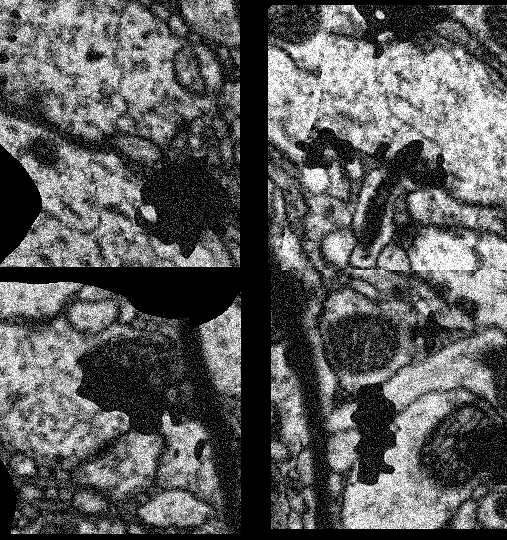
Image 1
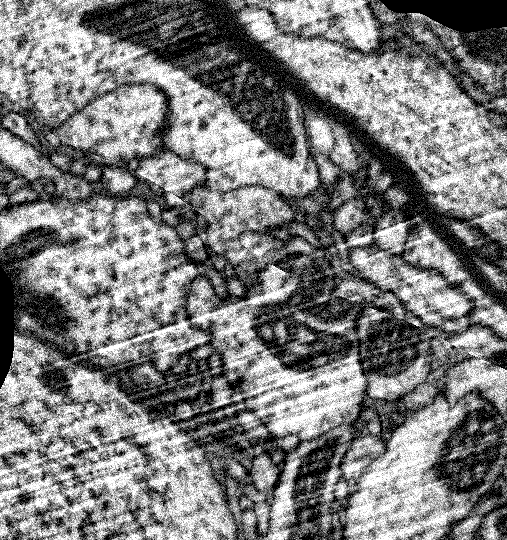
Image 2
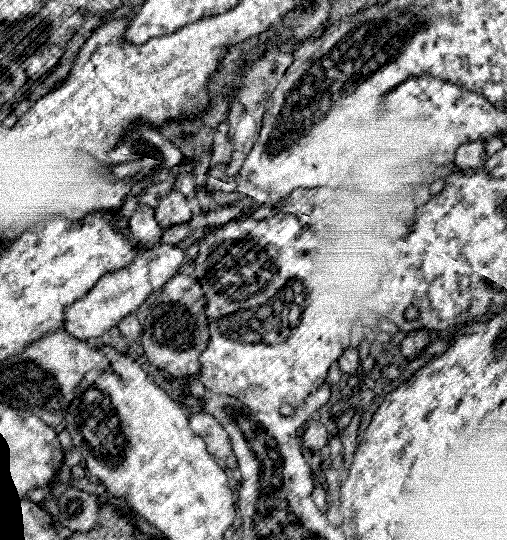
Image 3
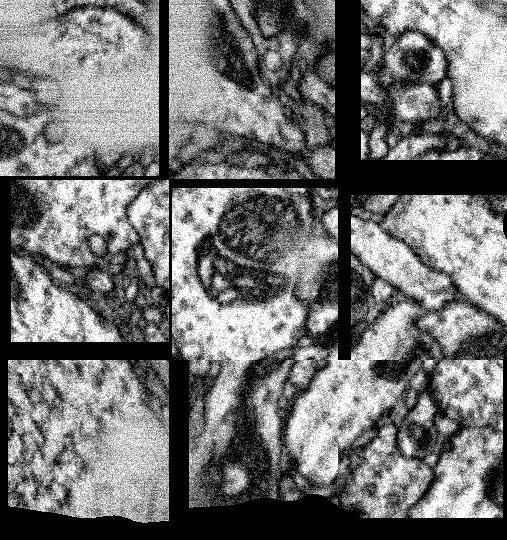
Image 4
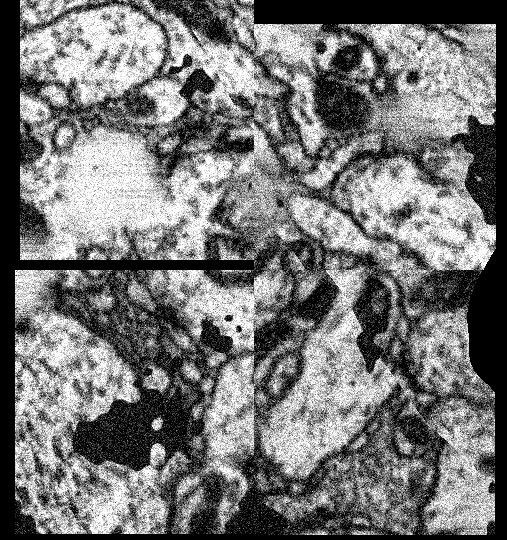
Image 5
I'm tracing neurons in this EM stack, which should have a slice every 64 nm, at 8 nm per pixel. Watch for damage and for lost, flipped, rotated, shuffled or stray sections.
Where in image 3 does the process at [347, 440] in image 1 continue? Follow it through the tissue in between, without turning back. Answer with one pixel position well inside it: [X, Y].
[217, 441]

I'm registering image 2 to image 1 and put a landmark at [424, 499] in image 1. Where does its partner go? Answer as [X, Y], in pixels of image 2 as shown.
[425, 511]

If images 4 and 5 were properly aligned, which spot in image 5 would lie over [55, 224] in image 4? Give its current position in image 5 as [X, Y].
[53, 241]

